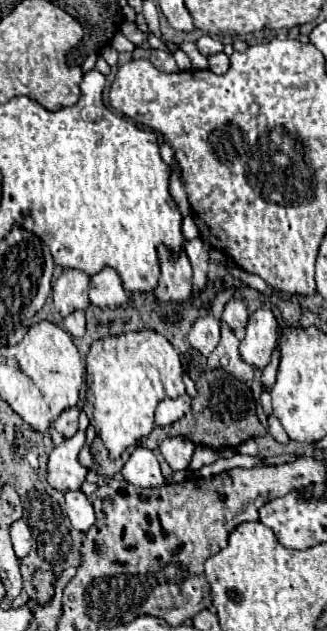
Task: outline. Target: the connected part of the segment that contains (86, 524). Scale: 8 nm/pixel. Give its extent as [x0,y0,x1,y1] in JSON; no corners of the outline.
[65,491,95,533]

